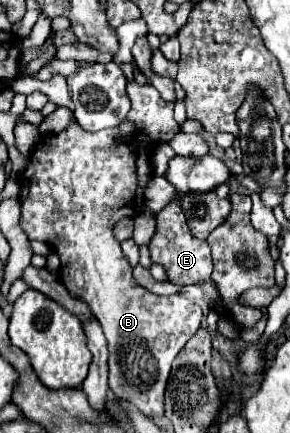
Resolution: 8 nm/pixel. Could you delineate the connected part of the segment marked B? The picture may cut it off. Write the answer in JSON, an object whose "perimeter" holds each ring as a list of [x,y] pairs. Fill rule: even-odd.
{"perimeter":[[[127,81],[127,95],[131,97],[131,111],[125,121],[129,121],[135,131],[125,135],[119,127],[103,129],[97,133],[89,133],[81,129],[81,125],[73,119],[71,125],[51,135],[47,143],[41,141],[35,145],[29,155],[29,163],[23,171],[23,199],[21,199],[21,227],[33,241],[43,241],[55,249],[61,259],[61,281],[67,291],[89,305],[91,313],[103,325],[103,333],[109,343],[109,387],[119,399],[135,403],[147,417],[163,415],[163,393],[167,385],[167,377],[171,371],[171,363],[189,337],[201,325],[201,307],[181,295],[159,297],[145,287],[137,285],[133,279],[133,269],[125,255],[119,249],[119,241],[113,235],[113,227],[123,217],[137,217],[143,211],[143,191],[151,181],[151,151],[149,145],[169,143],[175,133],[179,133],[179,125],[173,119],[173,103],[167,103],[159,97],[155,87],[139,85],[135,81]]]}

